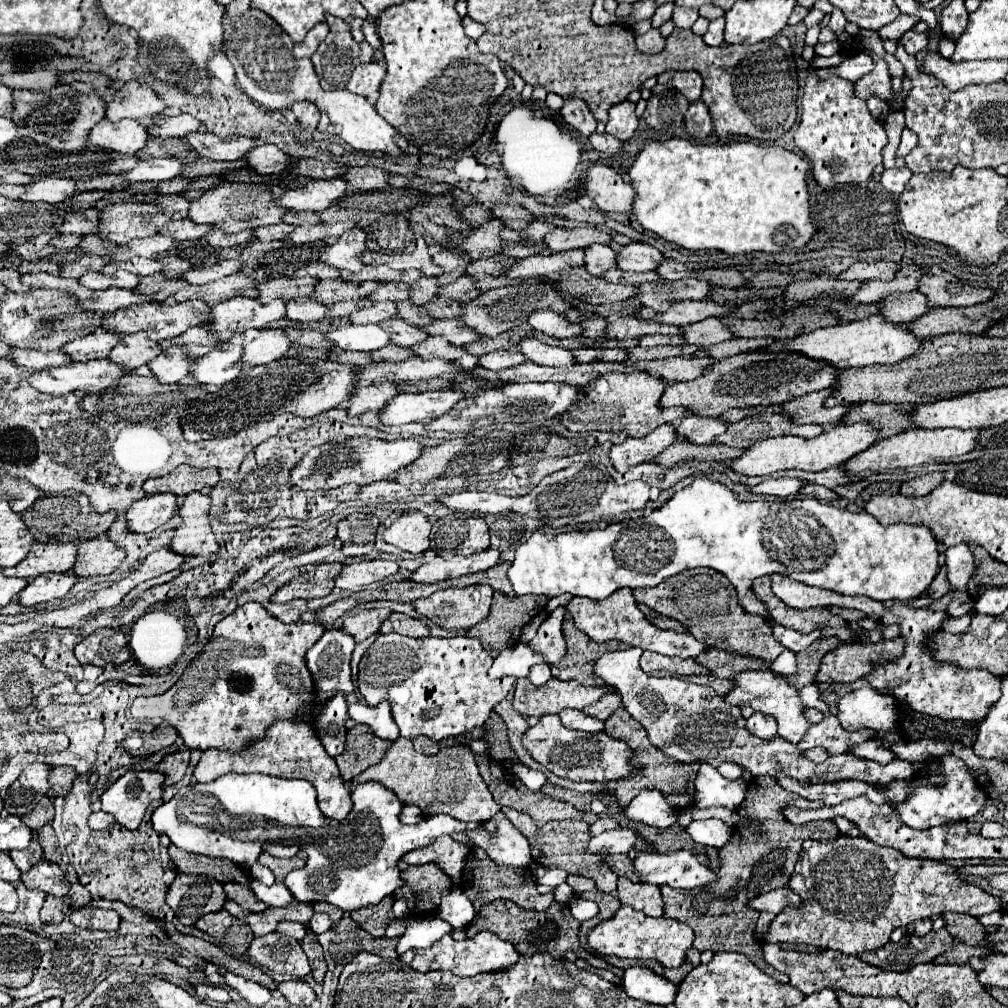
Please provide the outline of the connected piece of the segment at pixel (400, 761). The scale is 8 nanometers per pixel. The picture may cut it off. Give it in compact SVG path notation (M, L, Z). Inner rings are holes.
M399 736L385 754L385 758L377 766L371 766L361 772L351 782L351 786L365 780L377 780L385 784L397 794L403 804L419 806L425 816L451 814L453 818L463 822L485 822L501 810L501 806L495 804L487 784L483 782L475 756L467 744L445 746L435 756L425 756L417 754L417 750L407 738Z

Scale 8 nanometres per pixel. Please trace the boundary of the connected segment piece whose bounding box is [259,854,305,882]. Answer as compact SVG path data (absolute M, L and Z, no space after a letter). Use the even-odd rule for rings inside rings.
M261 854L261 856L259 856L259 862L261 862L263 866L267 866L267 868L275 874L275 880L277 880L277 882L283 882L283 878L285 878L291 870L297 870L297 868L301 868L301 866L305 864L305 860L303 860L301 856L293 856L293 858L283 860L283 858L273 858L273 856L269 856L269 854Z

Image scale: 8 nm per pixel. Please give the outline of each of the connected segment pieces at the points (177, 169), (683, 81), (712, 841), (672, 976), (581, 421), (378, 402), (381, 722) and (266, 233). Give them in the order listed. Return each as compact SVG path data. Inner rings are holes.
M167 156L167 158L149 158L143 160L139 166L127 172L127 178L131 182L159 182L159 180L171 180L177 178L183 170L181 160Z
M669 70L669 72L663 72L661 76L657 76L657 82L659 82L659 84L669 84L669 86L677 88L679 92L685 94L685 98L687 98L689 102L695 102L697 98L701 98L703 78L701 78L701 74L695 72L695 70L687 70L687 72Z
M711 818L711 830L691 830L691 826L687 828L687 832L691 834L691 838L697 844L703 846L713 846L713 848L721 848L725 846L725 842L729 842L729 838L733 836L733 828L727 826L723 820L719 818Z
M685 958L683 962L681 962L681 966L677 966L677 968L673 968L673 970L665 970L665 978L669 980L669 982L673 982L673 984L679 984L685 976L687 976L687 972L693 968L693 964Z
M611 372L611 374L599 376L597 380L593 380L593 384L583 388L585 400L569 408L569 412L565 412L561 420L573 432L605 430L605 432L625 432L627 436L641 438L653 432L661 424L671 424L687 416L685 408L679 408L679 406L663 408L659 404L665 388L667 388L667 382L663 378L651 376L647 372L631 372L631 374Z
M385 382L385 384L371 384L371 386L361 386L357 388L357 392L353 394L353 400L349 400L347 404L347 410L351 416L355 414L361 414L361 412L381 412L387 402L401 394L401 386L399 384L391 384L391 382Z
M357 700L355 704L349 704L349 716L355 722L371 726L373 732L377 736L383 736L385 740L395 740L399 736L397 724L391 716L389 700L383 700L377 706L369 706L369 704L363 704L363 702Z
M279 222L279 224L273 224L273 226L255 228L255 238L259 238L259 240L287 240L289 234L293 234L293 230L295 230L293 224Z

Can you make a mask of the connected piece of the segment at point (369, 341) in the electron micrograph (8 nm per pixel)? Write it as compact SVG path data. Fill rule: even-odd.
M349 324L329 332L327 336L333 342L333 346L339 346L343 350L363 350L363 352L379 350L391 342L389 334L379 324L363 324L363 326Z

